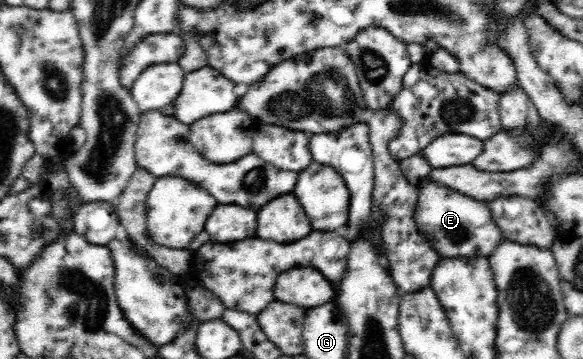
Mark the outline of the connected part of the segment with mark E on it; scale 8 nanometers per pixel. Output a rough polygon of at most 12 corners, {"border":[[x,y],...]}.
{"border":[[419,184],[417,227],[444,257],[488,257],[504,239],[492,211]]}

